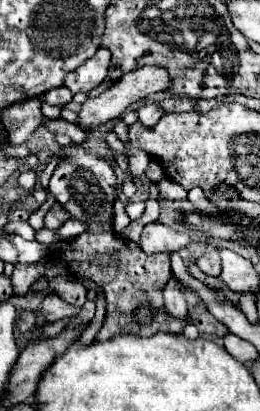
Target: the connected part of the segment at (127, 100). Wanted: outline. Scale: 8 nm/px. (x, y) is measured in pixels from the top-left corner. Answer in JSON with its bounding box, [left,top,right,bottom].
[79,65,171,131]

